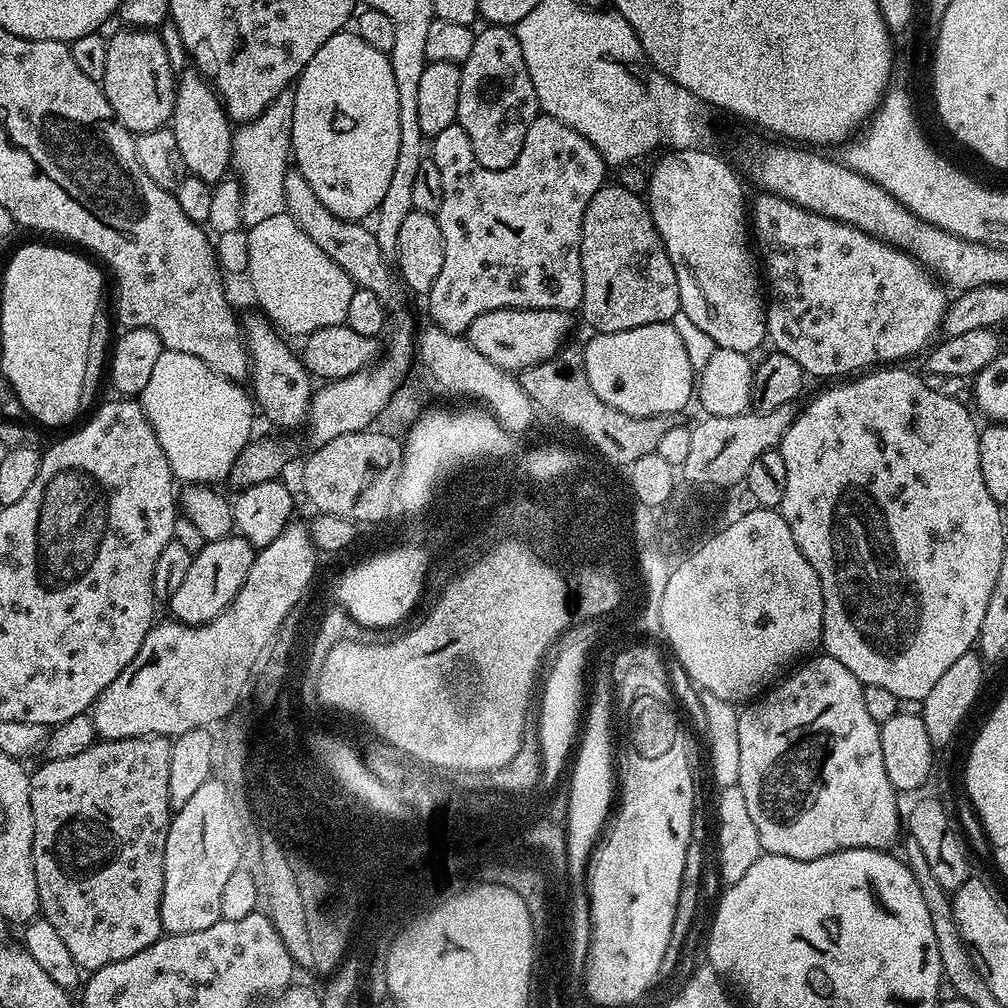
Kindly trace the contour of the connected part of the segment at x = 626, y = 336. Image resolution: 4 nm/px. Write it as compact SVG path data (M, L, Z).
M671 322L634 326L634 330L596 332L593 337L588 345L583 345L582 363L590 390L594 390L594 394L598 394L606 406L614 406L614 410L622 410L622 414L631 416L671 417L672 412L680 412L688 403L693 403L694 369L690 366L686 346L682 346L682 338L678 338L678 330Z

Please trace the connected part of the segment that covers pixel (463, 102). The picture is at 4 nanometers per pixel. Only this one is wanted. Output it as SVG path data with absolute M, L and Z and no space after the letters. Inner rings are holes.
M484 26L474 38L474 47L460 65L462 90L458 90L458 114L456 123L466 130L474 158L484 168L502 170L512 165L526 142L526 130L540 112L538 94L534 94L534 82L530 82L530 70L526 70L526 58L522 58L522 46L515 31L508 26Z

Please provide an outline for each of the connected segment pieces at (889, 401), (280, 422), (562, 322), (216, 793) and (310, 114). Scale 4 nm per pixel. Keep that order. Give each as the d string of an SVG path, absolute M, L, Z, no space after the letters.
M884 366L884 367L881 367L881 368L880 368L880 369L879 369L879 370L872 370L872 371L869 371L869 372L868 372L868 373L867 373L867 374L864 374L864 375L861 375L861 376L860 376L860 377L859 377L859 378L856 378L856 379L860 379L860 378L861 378L861 380L856 380L856 381L854 381L854 382L853 382L853 384L844 384L844 383L848 383L848 382L840 382L840 383L837 383L837 384L840 384L840 385L838 385L838 386L837 386L837 388L832 388L832 389L830 389L830 390L829 390L829 392L828 392L828 393L826 393L826 394L825 394L825 396L820 396L820 397L818 397L818 398L817 398L817 400L816 400L816 401L814 401L814 402L813 402L813 404L808 404L808 405L806 405L806 406L805 406L805 408L804 408L804 409L803 409L803 408L802 408L802 407L801 407L801 408L800 408L800 409L799 409L799 411L797 411L797 414L796 414L796 417L795 417L795 418L794 418L794 422L793 422L793 423L792 423L792 424L791 424L791 426L789 426L789 427L788 427L788 429L787 429L787 430L786 430L786 434L785 434L785 435L784 435L784 437L783 437L783 438L782 438L782 439L780 439L780 442L779 442L779 445L778 445L778 450L779 450L779 452L780 452L780 453L781 453L781 454L782 454L782 462L786 462L786 494L782 494L782 502L781 502L781 503L780 503L780 506L779 506L779 509L778 509L778 511L779 511L779 513L780 513L780 516L781 516L781 517L782 517L782 519L784 519L784 521L785 521L785 522L786 522L786 526L790 526L790 534L794 534L794 542L798 542L798 550L802 550L802 555L804 555L804 556L805 556L805 557L806 557L806 562L810 562L810 566L814 566L814 574L818 574L818 582L822 582L822 602L823 602L823 603L824 603L824 634L823 634L823 637L822 637L822 648L823 648L823 651L824 651L824 652L825 652L825 653L827 653L827 655L829 655L829 656L833 656L833 657L834 657L834 659L835 659L835 660L837 660L837 661L838 661L838 662L842 662L842 666L846 666L846 670L850 670L850 674L854 674L854 675L855 675L855 676L857 676L857 677L858 677L858 679L859 679L859 680L860 680L860 682L861 682L861 684L863 684L863 685L865 685L865 684L869 684L869 685L870 685L870 686L883 686L883 687L884 687L884 689L885 689L885 690L890 690L890 694L894 694L894 695L895 695L895 696L897 696L897 697L898 697L898 699L900 699L900 701L901 701L901 702L908 702L908 700L916 700L916 701L915 701L915 702L920 702L920 701L923 701L923 699L924 699L924 696L925 696L925 695L926 695L926 694L930 694L930 690L931 690L931 689L932 689L932 687L933 687L933 686L934 686L934 682L938 682L938 678L942 678L942 674L946 674L946 669L947 669L947 668L949 668L949 667L950 667L950 665L951 665L951 664L953 664L953 663L954 663L954 662L958 662L958 658L962 658L962 654L966 654L966 653L967 653L967 652L970 652L970 651L973 651L973 648L974 648L974 645L975 645L975 644L976 644L976 643L977 643L977 641L979 641L979 638L980 638L980 631L981 631L981 630L982 630L982 618L986 618L986 606L990 606L990 594L994 594L994 586L995 586L995 585L996 585L996 583L997 583L997 582L998 582L998 570L1002 570L1002 554L1003 554L1003 553L1004 553L1004 552L1005 552L1005 551L1006 551L1006 544L1004 544L1004 516L1003 516L1003 514L1002 514L1002 513L1000 513L1000 512L1003 512L1003 511L1002 511L1002 505L1000 505L1000 503L998 503L998 501L997 501L997 500L995 500L995 499L994 499L994 498L990 498L990 490L986 490L986 482L985 482L985 481L984 481L984 480L983 480L983 479L982 479L982 458L981 458L981 457L980 457L980 455L979 455L979 454L978 454L978 442L979 442L979 441L980 441L980 432L979 432L979 431L978 431L978 427L977 427L977 428L976 428L976 424L975 424L975 422L974 422L974 421L972 421L972 416L971 416L971 414L970 414L970 413L968 413L968 408L967 408L967 406L966 406L966 405L964 405L964 404L963 404L963 402L962 402L962 401L960 401L960 400L955 400L955 398L954 398L954 397L952 397L952 396L947 396L947 394L946 394L946 393L944 393L944 392L939 392L939 390L938 390L938 389L936 389L936 388L931 388L931 386L930 386L930 385L928 385L928 384L927 384L927 382L926 382L926 381L924 381L924 380L923 380L923 378L922 378L922 377L920 377L920 376L915 376L915 374L914 374L914 373L912 373L912 372L907 372L907 370L906 370L906 369L904 369L904 368L907 368L907 367L904 367L904 366Z
M255 315L244 320L253 401L257 409L261 409L274 425L280 428L301 427L307 419L308 406L314 391L313 379L305 369L303 359L292 352L272 322L263 315Z
M499 308L486 314L478 314L478 318L470 322L466 339L472 343L474 350L478 350L478 354L482 354L482 358L490 358L490 362L494 362L494 366L498 366L503 372L516 374L559 352L569 339L572 318L572 312L562 310Z
M209 778L198 786L181 808L175 809L172 825L166 834L166 862L164 863L164 889L160 917L164 932L168 934L190 934L194 930L206 930L220 920L222 889L230 874L241 867L243 848L243 822L230 809L230 800L223 779Z
M345 30L335 32L327 42L310 58L310 62L300 71L299 80L294 84L293 102L293 122L292 122L292 145L291 155L294 157L295 167L299 168L302 178L310 182L314 189L314 194L322 201L322 206L330 210L343 220L363 221L363 216L371 217L379 209L382 198L386 194L386 189L390 186L390 177L394 175L394 166L398 163L398 85L394 83L394 70L389 53L382 50L374 50L374 46L369 46L367 42L362 42L362 38L356 35L355 31Z

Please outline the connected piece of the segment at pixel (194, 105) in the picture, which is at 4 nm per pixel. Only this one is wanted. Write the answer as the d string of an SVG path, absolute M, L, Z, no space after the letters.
M195 70L179 73L170 127L178 142L178 154L182 154L187 175L197 176L209 186L215 186L229 175L234 124L228 119L228 111L215 87Z

